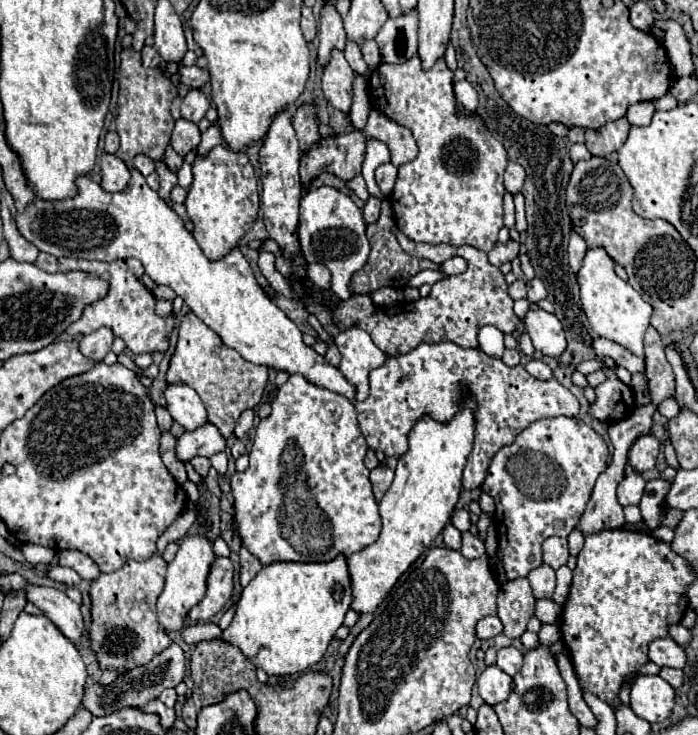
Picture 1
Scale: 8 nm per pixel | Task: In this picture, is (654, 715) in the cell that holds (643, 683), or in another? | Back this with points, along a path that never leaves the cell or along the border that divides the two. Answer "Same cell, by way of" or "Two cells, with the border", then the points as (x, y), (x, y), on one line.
Same cell, by way of (649, 701)

